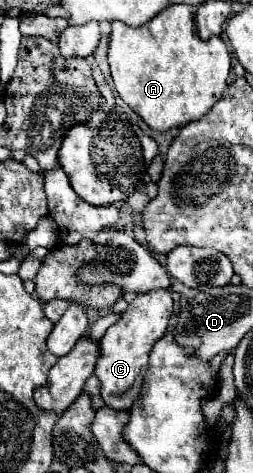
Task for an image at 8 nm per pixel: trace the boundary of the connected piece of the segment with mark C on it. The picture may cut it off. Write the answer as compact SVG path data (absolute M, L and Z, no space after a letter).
M152 290L138 294L132 304L128 304L122 318L108 328L100 340L102 354L96 362L96 378L100 380L100 396L106 408L130 410L138 392L142 392L142 380L148 368L148 354L158 338L164 336L168 328L168 318L172 316L172 296L170 290Z

